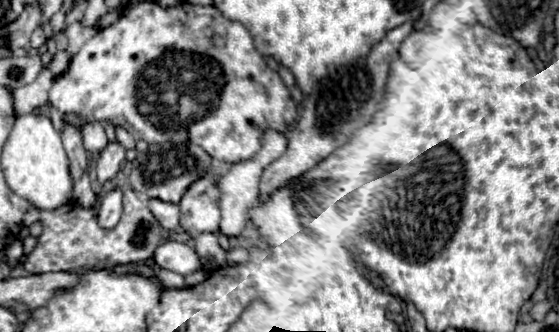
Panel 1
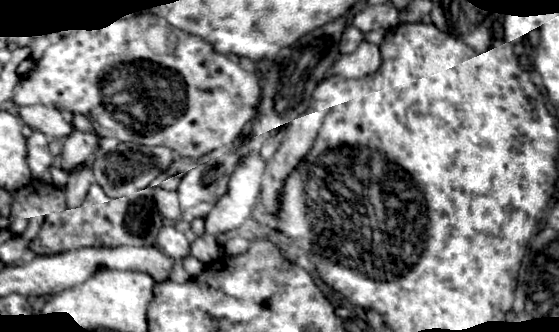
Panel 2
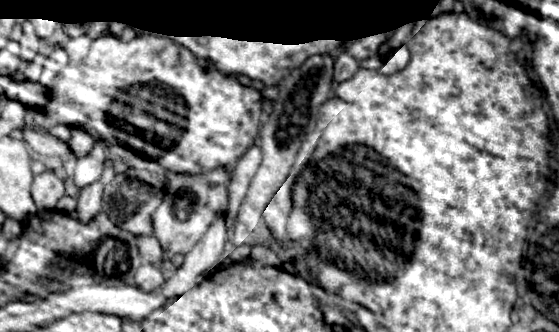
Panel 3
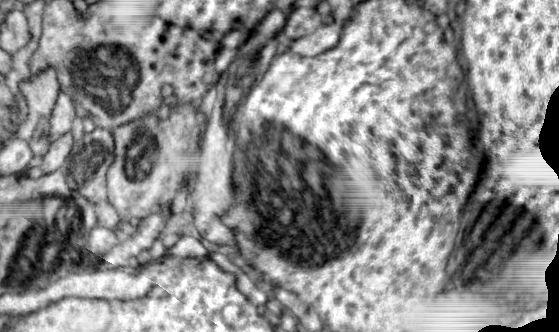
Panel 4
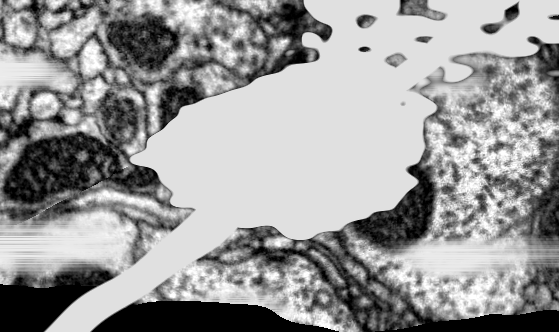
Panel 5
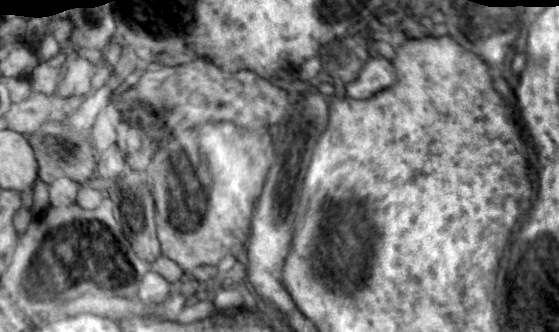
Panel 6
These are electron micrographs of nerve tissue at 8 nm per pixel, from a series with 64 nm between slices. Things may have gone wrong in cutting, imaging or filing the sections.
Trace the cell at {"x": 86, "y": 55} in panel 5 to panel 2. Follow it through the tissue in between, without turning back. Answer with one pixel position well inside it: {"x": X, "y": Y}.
{"x": 80, "y": 146}

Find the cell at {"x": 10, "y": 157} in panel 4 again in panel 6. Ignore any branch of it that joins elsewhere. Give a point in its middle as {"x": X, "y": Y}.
{"x": 63, "y": 193}

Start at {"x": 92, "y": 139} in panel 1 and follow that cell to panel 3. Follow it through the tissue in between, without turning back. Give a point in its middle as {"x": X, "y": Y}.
{"x": 42, "y": 141}

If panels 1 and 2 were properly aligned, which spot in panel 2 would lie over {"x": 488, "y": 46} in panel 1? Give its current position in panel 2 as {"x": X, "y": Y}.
{"x": 442, "y": 50}

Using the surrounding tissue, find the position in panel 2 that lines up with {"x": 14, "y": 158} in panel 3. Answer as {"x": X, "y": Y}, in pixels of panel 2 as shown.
{"x": 5, "y": 128}

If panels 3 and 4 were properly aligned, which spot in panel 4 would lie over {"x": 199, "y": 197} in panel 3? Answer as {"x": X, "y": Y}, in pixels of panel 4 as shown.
{"x": 157, "y": 154}

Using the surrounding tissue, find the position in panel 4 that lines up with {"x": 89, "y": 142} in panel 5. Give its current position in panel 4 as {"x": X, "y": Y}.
{"x": 49, "y": 194}

